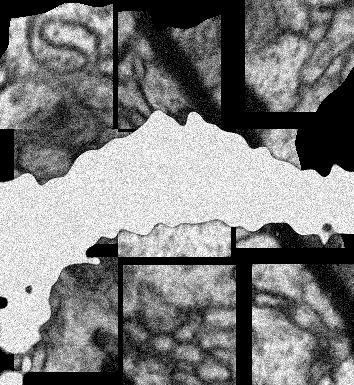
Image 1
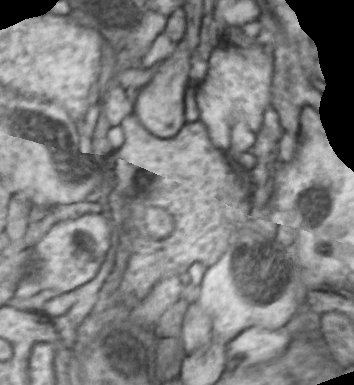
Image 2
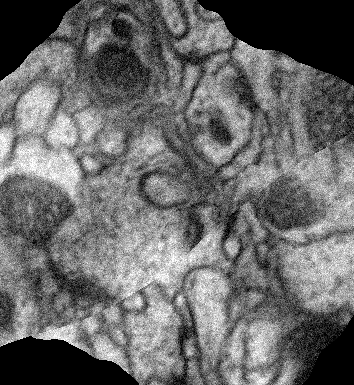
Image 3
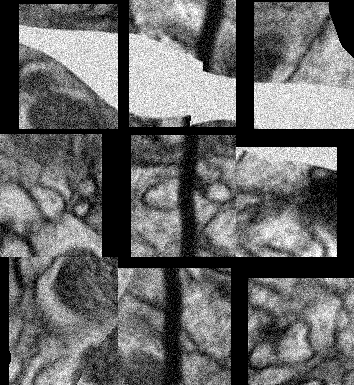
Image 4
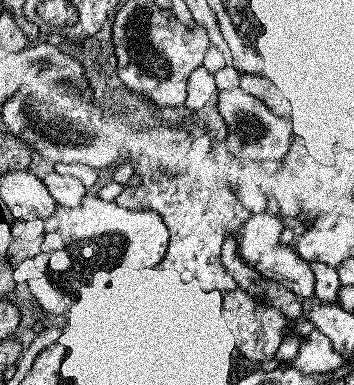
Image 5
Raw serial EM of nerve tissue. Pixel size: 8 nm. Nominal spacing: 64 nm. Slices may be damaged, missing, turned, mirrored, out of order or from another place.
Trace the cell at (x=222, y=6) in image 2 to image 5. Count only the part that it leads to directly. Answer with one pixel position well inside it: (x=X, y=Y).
(x=317, y=356)

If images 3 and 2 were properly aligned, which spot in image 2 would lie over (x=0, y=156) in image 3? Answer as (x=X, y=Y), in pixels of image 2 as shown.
(x=260, y=327)

